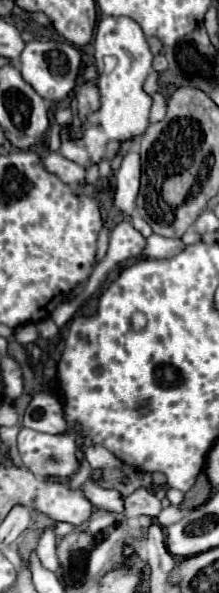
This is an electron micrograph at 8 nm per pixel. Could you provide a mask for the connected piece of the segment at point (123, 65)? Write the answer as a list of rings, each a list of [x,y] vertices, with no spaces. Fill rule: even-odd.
[[[106,16],[96,26],[94,36],[94,48],[96,48],[96,66],[100,76],[100,110],[94,112],[86,122],[84,138],[78,140],[74,134],[68,134],[62,130],[62,148],[60,154],[70,158],[72,162],[78,162],[80,166],[88,168],[92,162],[100,162],[104,156],[114,158],[120,142],[128,138],[140,138],[148,128],[148,112],[150,112],[150,96],[142,90],[144,80],[148,78],[148,72],[152,68],[152,52],[146,44],[142,28],[128,16]],[[104,56],[114,56],[116,66],[110,74],[104,74]]]

